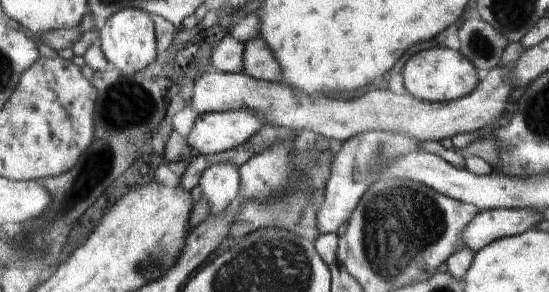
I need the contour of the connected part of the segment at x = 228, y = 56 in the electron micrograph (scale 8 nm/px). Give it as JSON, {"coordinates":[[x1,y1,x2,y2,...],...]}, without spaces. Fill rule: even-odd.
{"coordinates":[[231,35,219,40,209,53,205,67,217,68,224,73,243,73,243,46,242,42,235,40]]}

